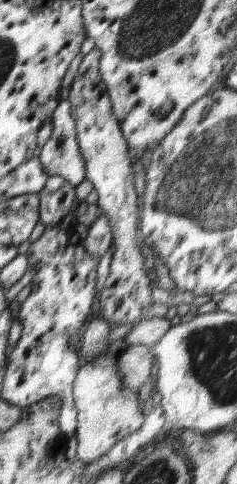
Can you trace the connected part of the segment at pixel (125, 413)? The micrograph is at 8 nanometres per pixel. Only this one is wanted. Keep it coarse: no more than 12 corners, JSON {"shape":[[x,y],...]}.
{"shape":[[118,359],[81,363],[77,458],[96,461],[146,418]]}

